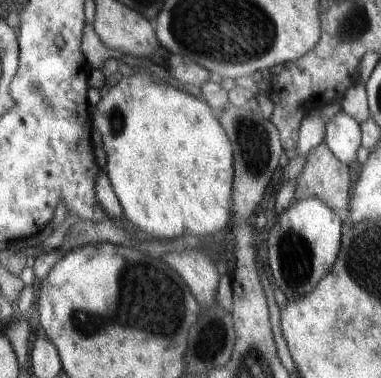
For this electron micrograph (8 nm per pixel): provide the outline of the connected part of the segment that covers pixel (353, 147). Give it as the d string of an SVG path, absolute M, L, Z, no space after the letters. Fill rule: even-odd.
M343 110L326 122L325 144L335 158L346 165L357 162L357 150L362 145L361 137L360 123Z

